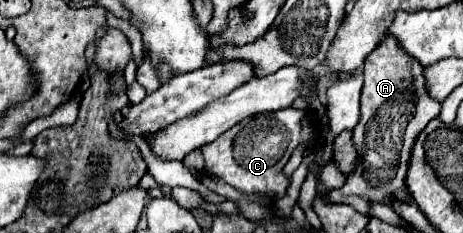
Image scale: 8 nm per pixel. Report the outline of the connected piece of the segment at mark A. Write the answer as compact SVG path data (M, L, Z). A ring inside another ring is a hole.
M390 34L386 36L374 52L364 60L364 88L362 88L362 106L360 122L354 128L354 144L360 156L358 168L346 178L346 184L340 190L334 190L324 196L330 204L350 204L356 210L368 214L370 202L390 204L394 198L410 198L406 192L406 168L410 158L410 148L414 136L426 124L440 114L442 104L434 100L428 92L424 66L406 54L398 40Z

